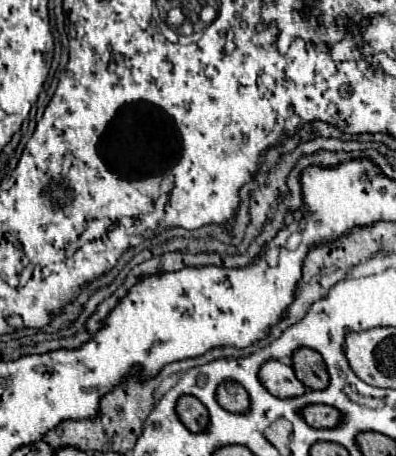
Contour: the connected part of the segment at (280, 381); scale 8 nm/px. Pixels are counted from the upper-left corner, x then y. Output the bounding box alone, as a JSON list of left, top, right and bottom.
[260,360,306,398]

